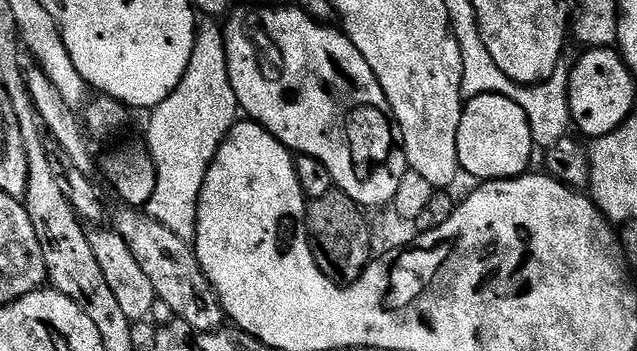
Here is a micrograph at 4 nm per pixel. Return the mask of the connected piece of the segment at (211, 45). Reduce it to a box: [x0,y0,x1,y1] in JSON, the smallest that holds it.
[146,18,240,242]

